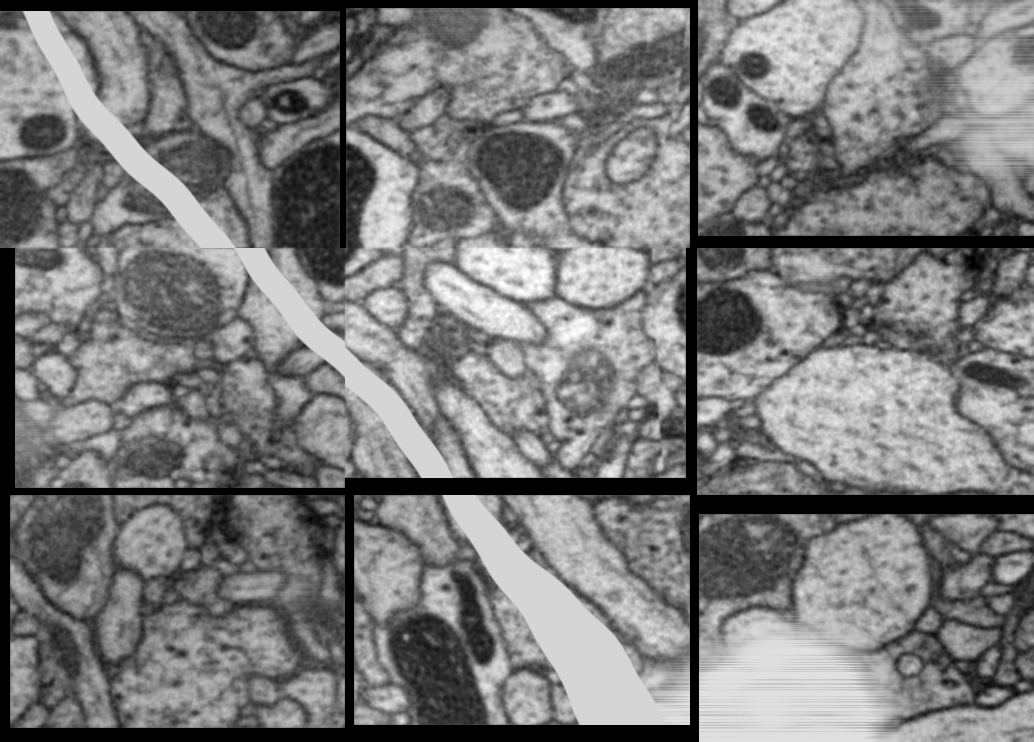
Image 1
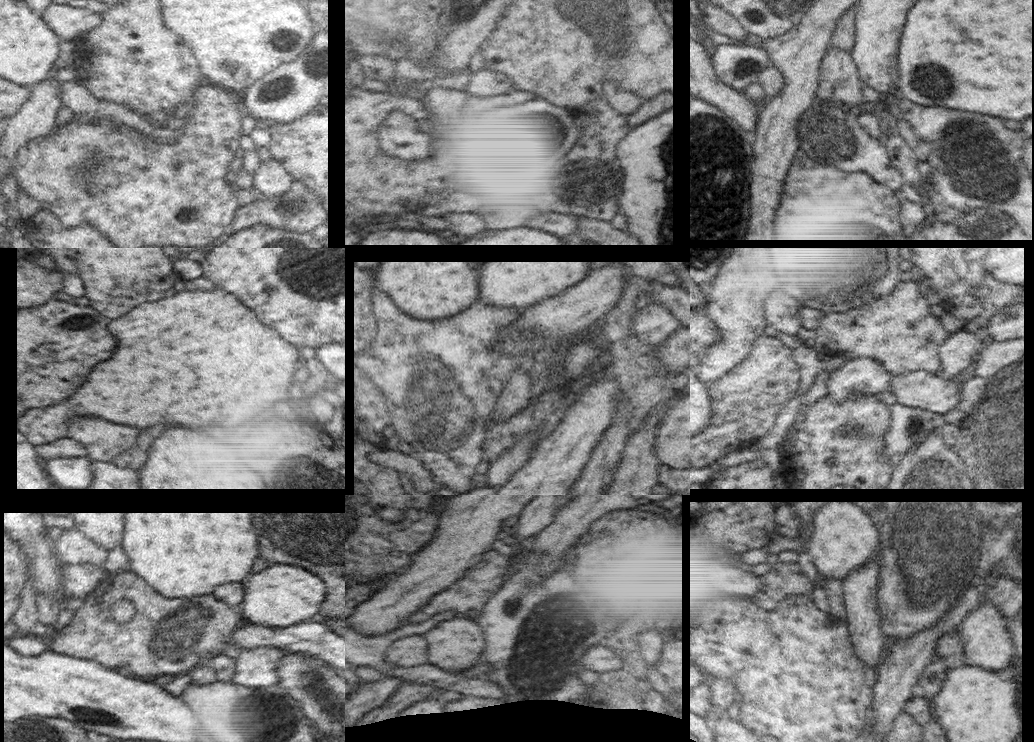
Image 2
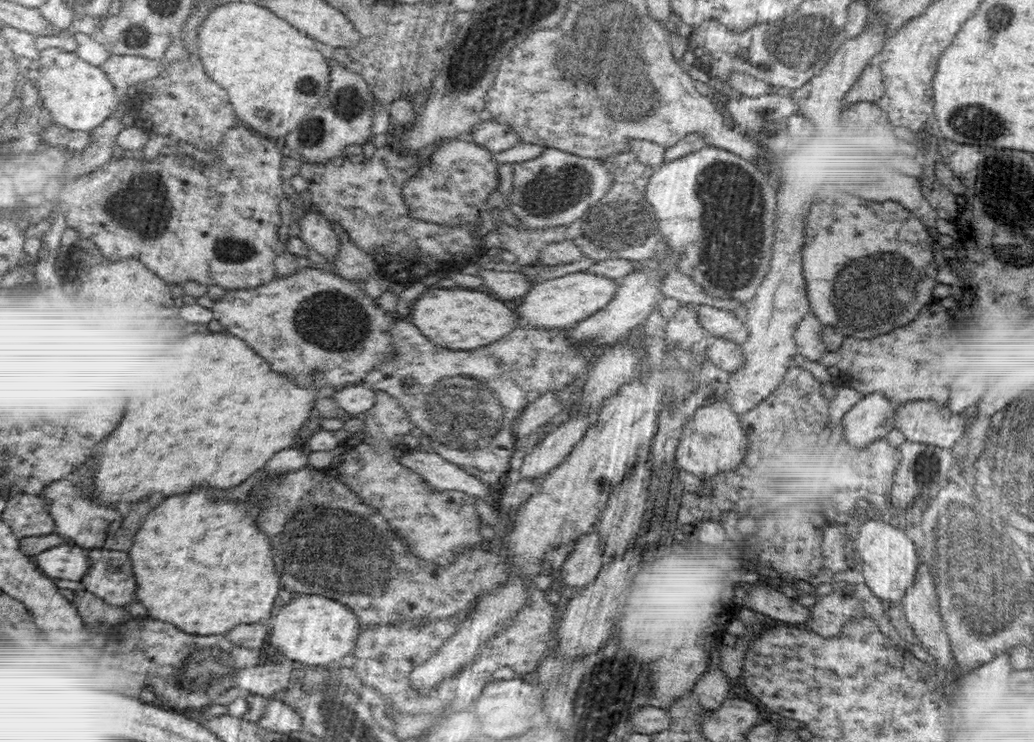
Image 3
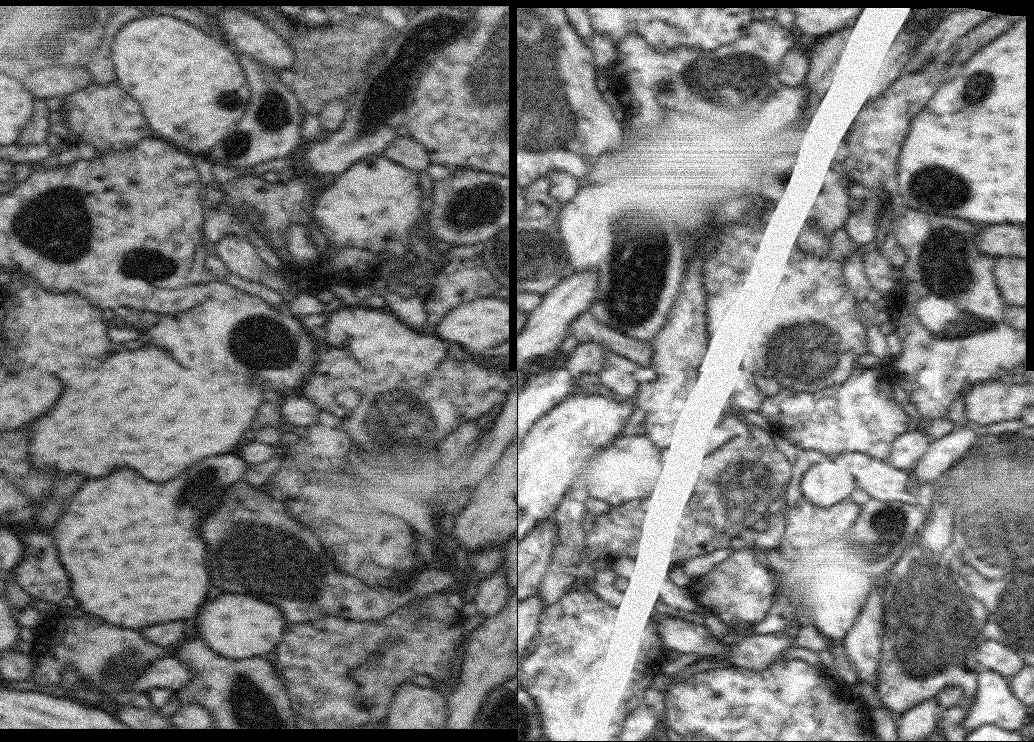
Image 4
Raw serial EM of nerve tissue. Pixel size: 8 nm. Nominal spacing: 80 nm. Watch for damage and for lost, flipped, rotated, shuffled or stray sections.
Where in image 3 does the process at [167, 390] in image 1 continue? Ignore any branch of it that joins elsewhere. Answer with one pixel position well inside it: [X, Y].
[873, 417]

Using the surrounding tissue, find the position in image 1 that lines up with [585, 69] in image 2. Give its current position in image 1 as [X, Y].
[461, 89]

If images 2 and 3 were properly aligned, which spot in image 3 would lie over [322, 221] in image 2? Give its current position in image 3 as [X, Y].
[370, 277]

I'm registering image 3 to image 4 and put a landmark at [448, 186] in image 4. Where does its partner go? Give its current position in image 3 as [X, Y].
[536, 167]

